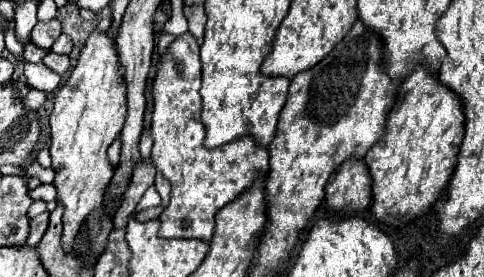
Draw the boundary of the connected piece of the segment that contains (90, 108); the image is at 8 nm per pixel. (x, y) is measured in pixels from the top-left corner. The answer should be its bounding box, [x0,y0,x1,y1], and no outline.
[50,32,126,248]

